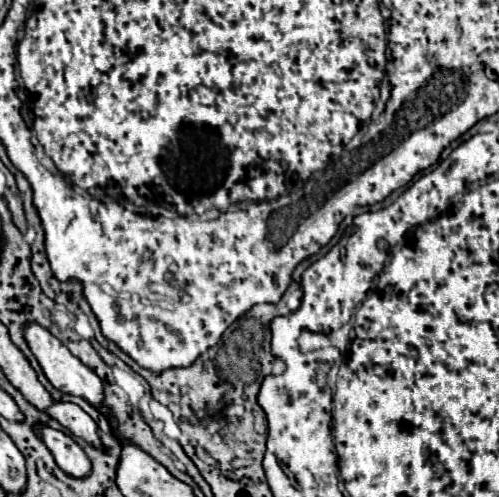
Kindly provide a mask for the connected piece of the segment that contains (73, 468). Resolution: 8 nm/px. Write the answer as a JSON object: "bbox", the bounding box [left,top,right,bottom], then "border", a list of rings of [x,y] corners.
{"bbox":[33,424,91,478],"border":[[[35,424],[33,430],[39,436],[39,440],[43,440],[43,444],[49,448],[57,466],[63,472],[67,472],[69,476],[75,476],[75,478],[85,478],[91,472],[89,458],[85,456],[83,448],[71,436],[59,432],[51,426],[45,426],[45,424]]]}

